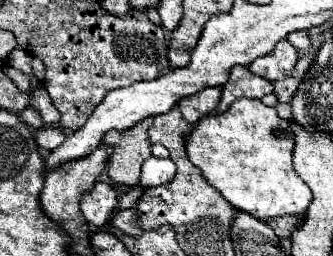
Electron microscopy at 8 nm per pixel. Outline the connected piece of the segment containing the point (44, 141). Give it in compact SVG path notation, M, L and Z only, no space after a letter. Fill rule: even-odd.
M47 127L47 129L37 131L37 145L47 151L59 147L63 141L65 141L65 133L57 127Z

